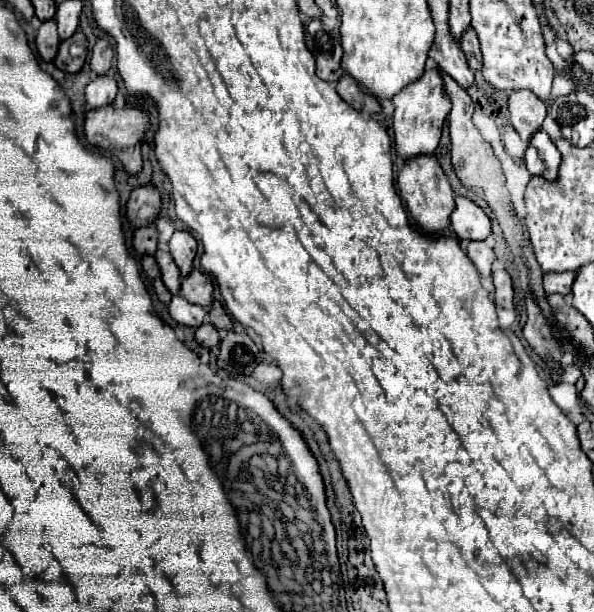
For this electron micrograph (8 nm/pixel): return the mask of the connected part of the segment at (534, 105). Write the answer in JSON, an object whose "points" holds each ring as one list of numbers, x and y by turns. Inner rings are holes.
{"points":[[530,90,512,92,508,110,510,122,524,142,530,140,530,134,534,134,534,130,538,130,546,118,546,104,542,104,542,100]]}

